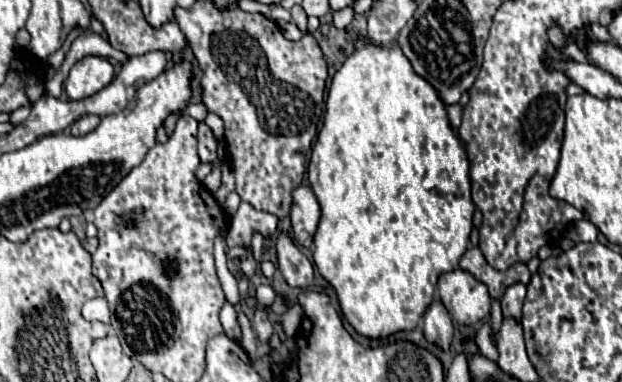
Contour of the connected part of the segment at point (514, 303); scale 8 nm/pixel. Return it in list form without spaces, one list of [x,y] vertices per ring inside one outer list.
[[[516,283],[506,289],[502,297],[502,315],[514,317],[514,321],[522,319],[522,301],[526,299],[526,285]]]

